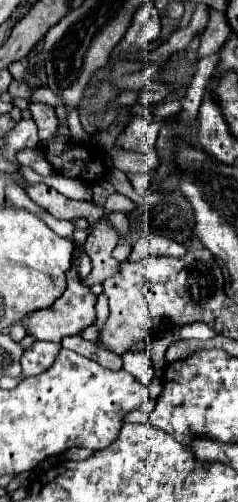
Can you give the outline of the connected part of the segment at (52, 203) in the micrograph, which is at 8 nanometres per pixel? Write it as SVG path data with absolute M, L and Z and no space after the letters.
M34 183L28 187L28 197L38 203L40 207L44 207L50 215L54 215L56 219L66 219L66 221L74 221L74 219L86 219L88 223L96 223L100 221L100 217L104 215L104 207L94 205L92 201L74 201L74 199L66 199L64 195L60 195L56 189L44 185L44 183Z

